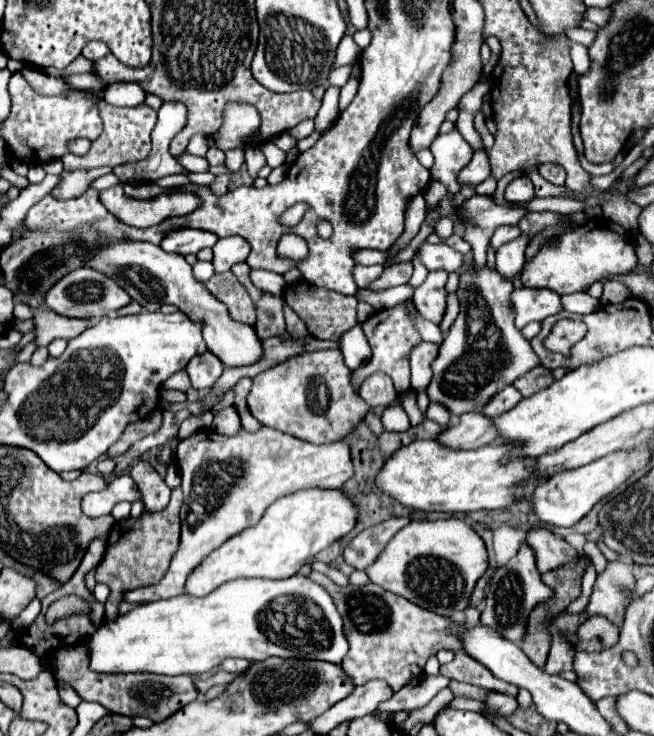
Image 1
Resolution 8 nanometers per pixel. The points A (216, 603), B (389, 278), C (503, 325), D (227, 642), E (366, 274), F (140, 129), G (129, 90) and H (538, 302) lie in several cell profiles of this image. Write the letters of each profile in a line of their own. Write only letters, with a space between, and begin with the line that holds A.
A D
B
C
E
F
G
H

